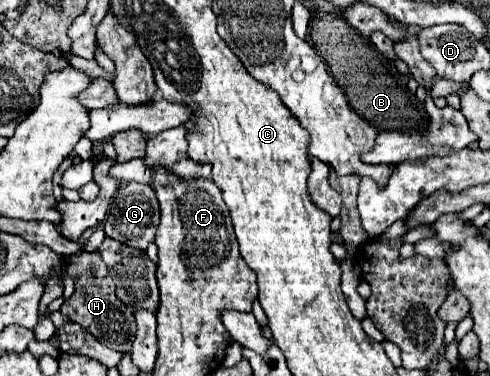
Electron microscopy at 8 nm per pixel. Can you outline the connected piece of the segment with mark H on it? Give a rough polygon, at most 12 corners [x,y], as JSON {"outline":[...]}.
{"outline":[[97,253],[71,257],[61,313],[129,353],[133,311]]}

